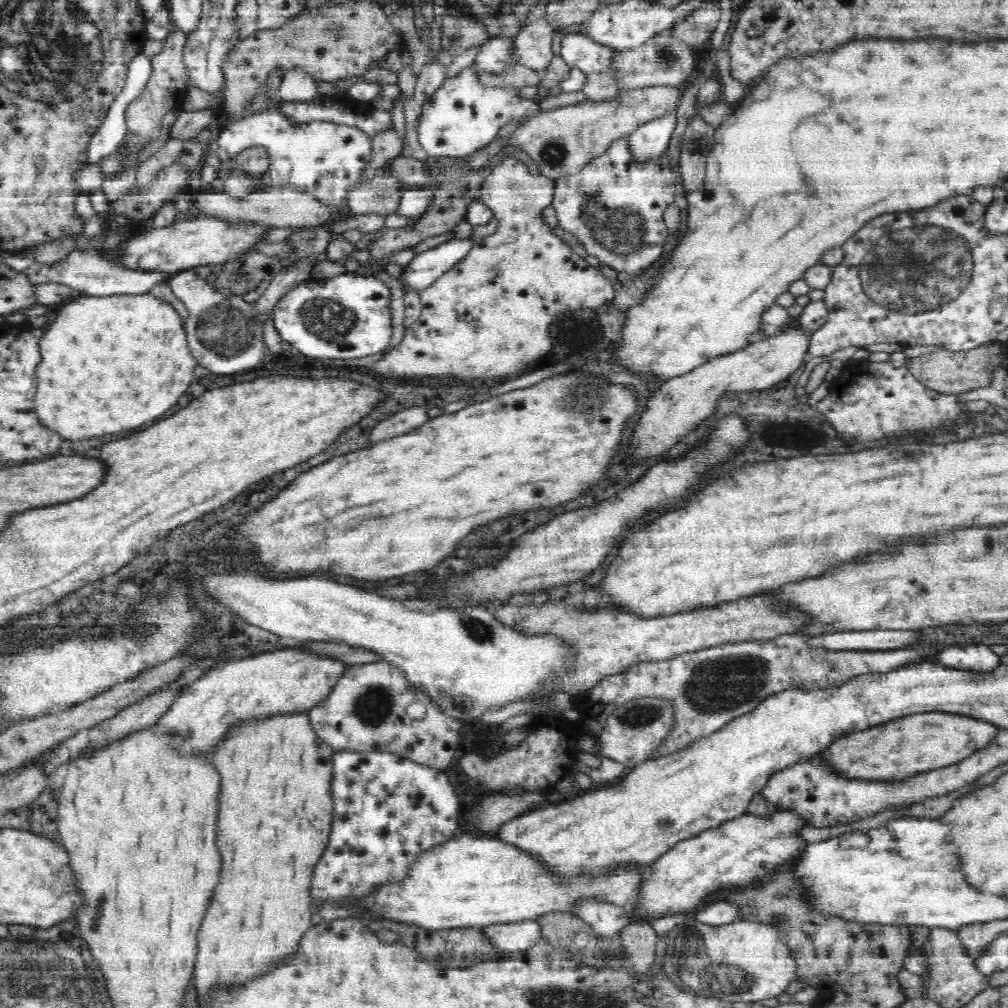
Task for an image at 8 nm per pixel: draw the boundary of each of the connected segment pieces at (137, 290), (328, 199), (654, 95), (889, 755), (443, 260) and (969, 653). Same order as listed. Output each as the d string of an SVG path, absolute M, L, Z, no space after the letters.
M74 248L66 260L60 260L51 265L39 263L32 257L21 258L18 257L18 254L12 253L1 253L1 260L13 271L26 275L26 281L30 281L30 284L35 287L48 283L60 283L74 288L77 295L88 294L88 296L96 297L144 294L154 285L162 283L170 277L166 273L132 270L118 262L108 261L98 254L96 248L86 252Z
M275 108L262 113L248 114L240 123L223 130L215 136L217 139L217 156L223 164L228 164L235 156L248 148L264 146L269 156L269 171L265 176L242 172L225 181L224 192L241 199L250 193L265 189L295 187L300 192L309 192L332 208L347 210L346 194L358 183L358 176L372 152L372 140L362 130L344 124L332 122L310 123L294 126Z
M660 85L626 89L616 99L606 103L588 103L585 100L577 105L542 111L514 128L510 134L500 136L488 147L473 155L456 159L456 162L443 164L441 160L428 156L416 158L424 165L422 171L426 173L426 184L419 188L440 189L441 184L446 182L445 174L450 169L456 169L460 173L457 178L477 175L485 168L492 170L491 162L508 147L516 147L516 151L528 155L538 165L540 175L556 181L566 175L580 172L585 164L604 154L615 140L627 137L644 123L672 112L676 109L679 99L679 87Z
M925 712L900 717L835 740L810 763L818 763L822 771L836 779L850 782L899 783L955 765L986 748L999 729L990 723L958 715Z
M456 238L415 256L405 266L410 285L420 290L431 287L442 275L461 263L474 246L475 240Z
M970 645L967 647L952 647L930 656L928 659L958 670L960 672L977 672L988 674L998 672L1002 665L1000 656L984 646Z

